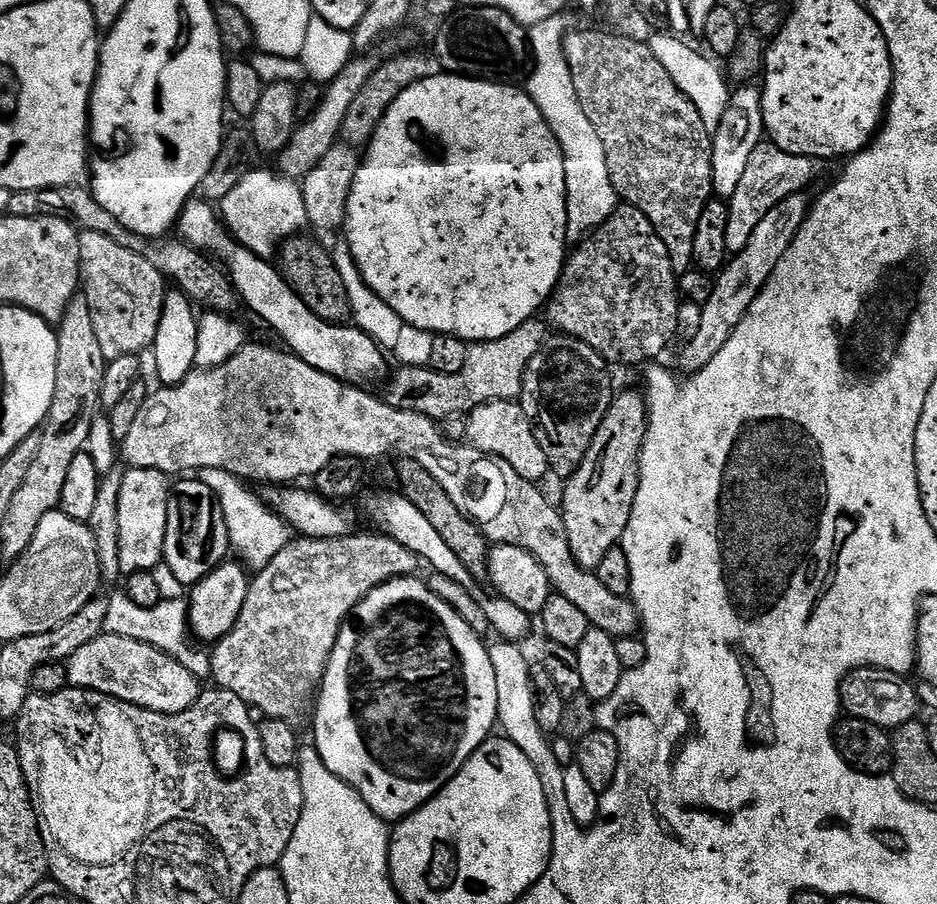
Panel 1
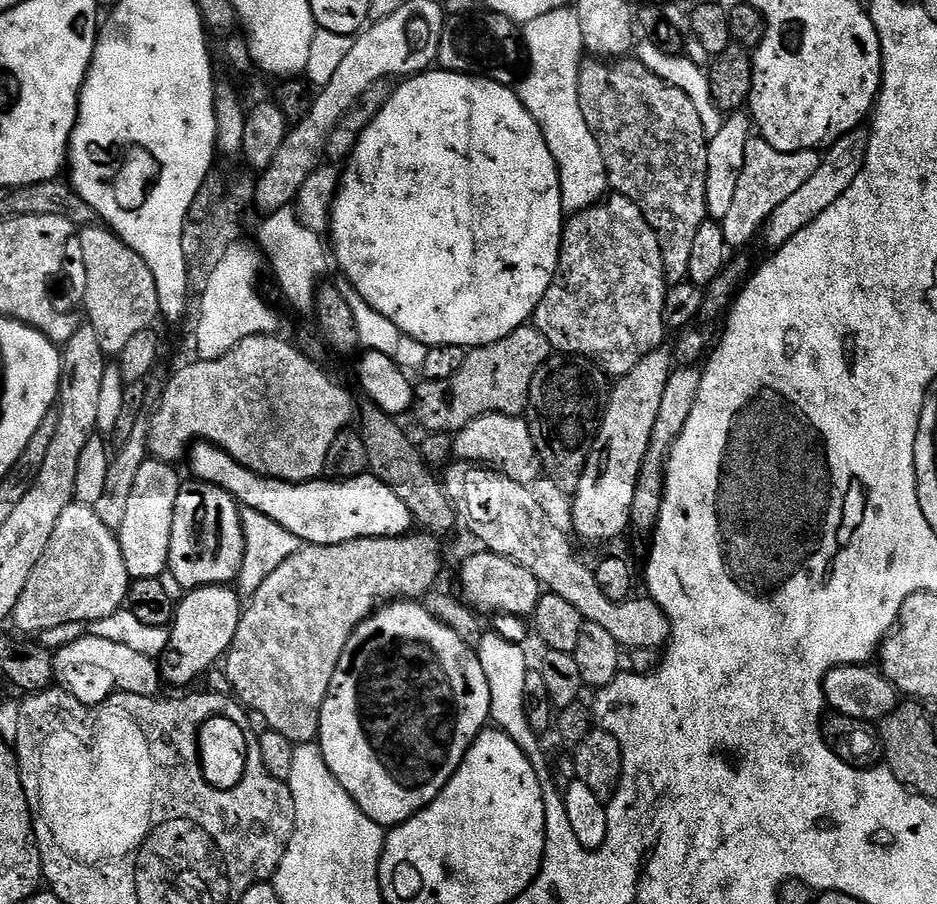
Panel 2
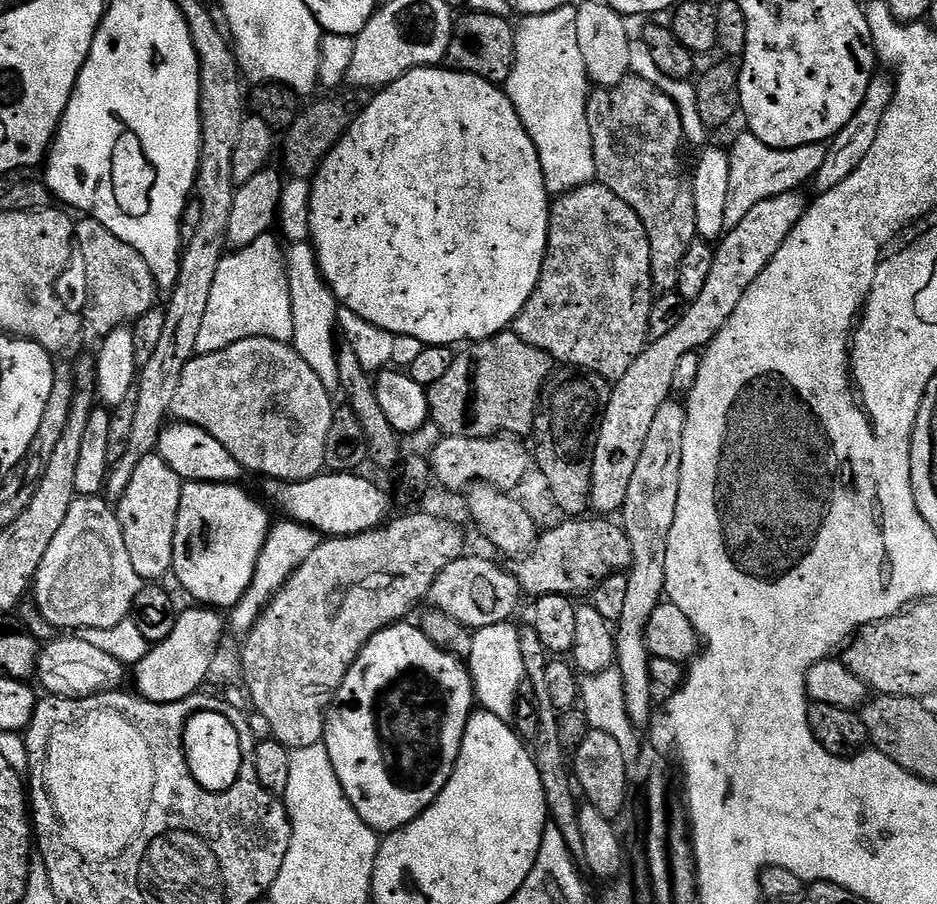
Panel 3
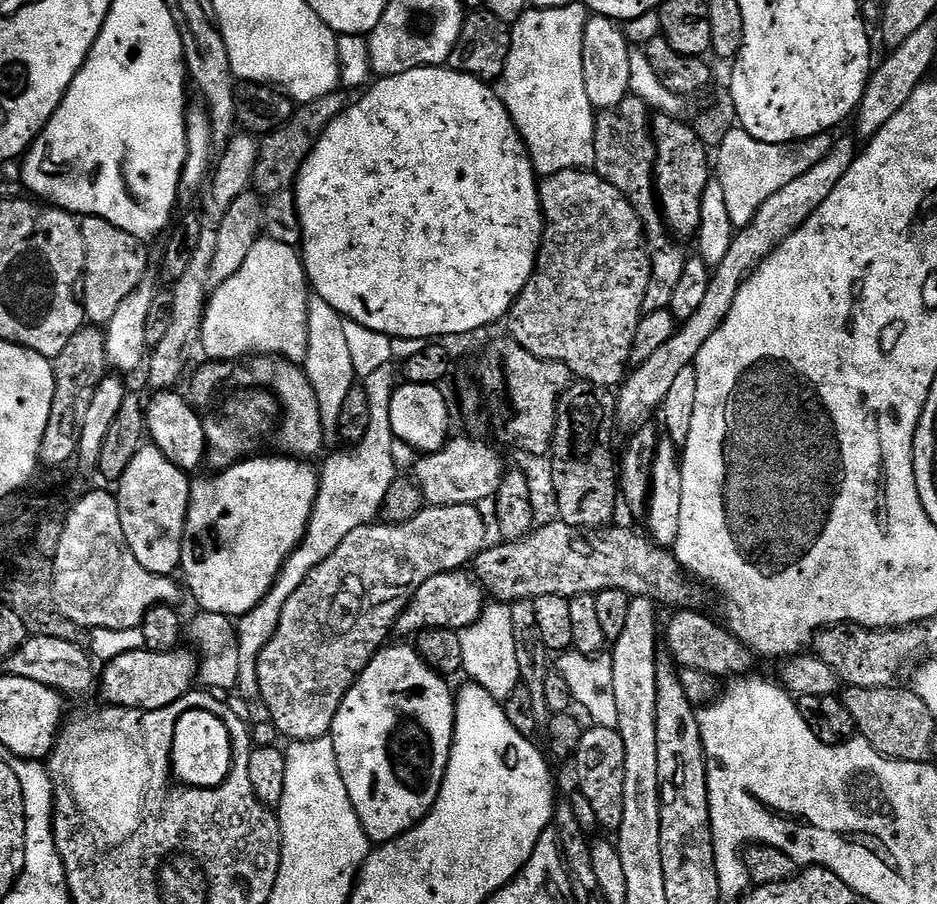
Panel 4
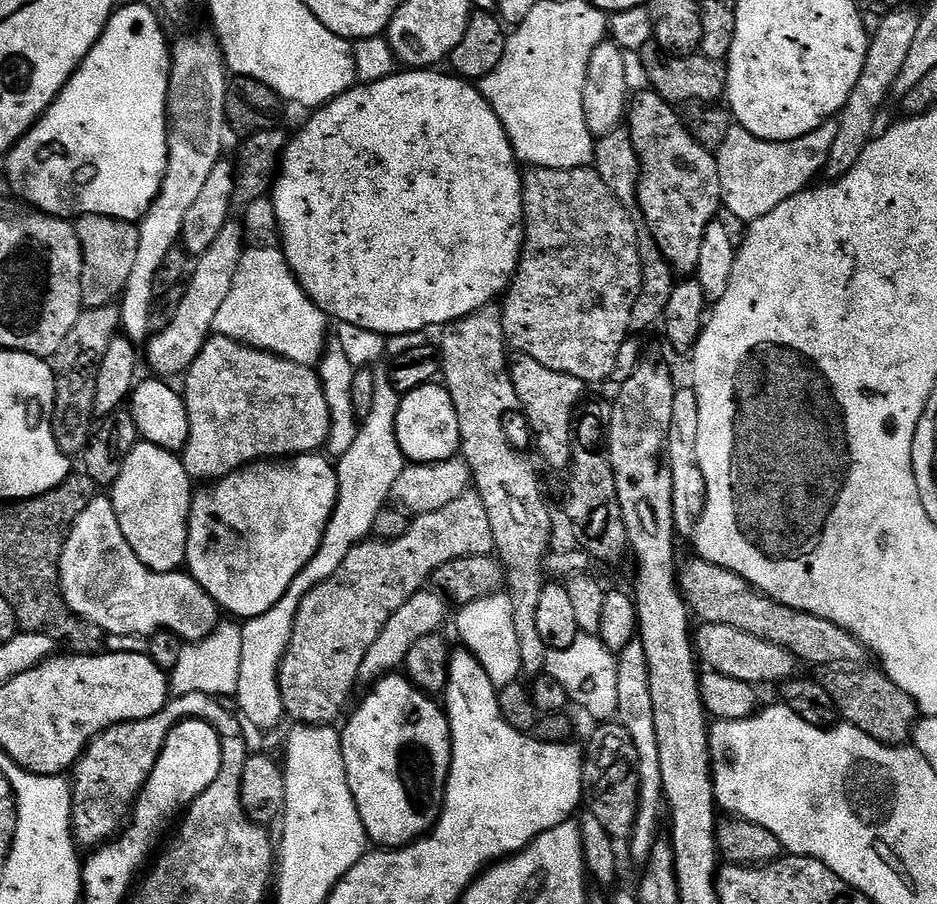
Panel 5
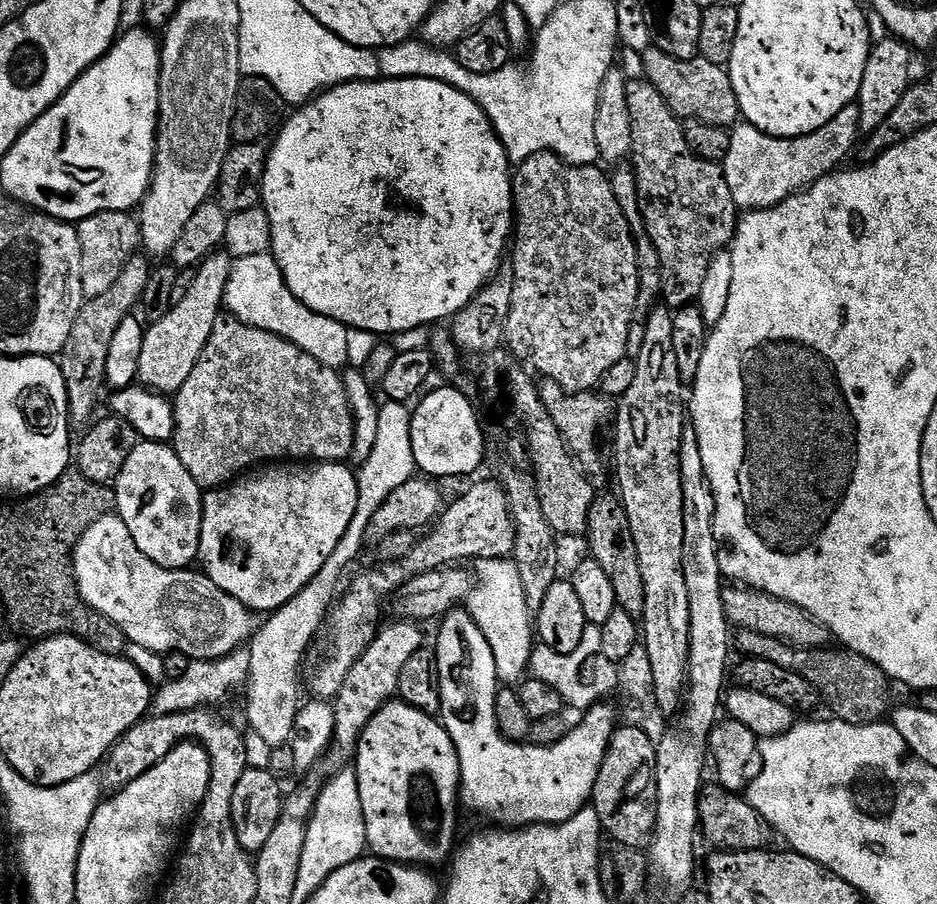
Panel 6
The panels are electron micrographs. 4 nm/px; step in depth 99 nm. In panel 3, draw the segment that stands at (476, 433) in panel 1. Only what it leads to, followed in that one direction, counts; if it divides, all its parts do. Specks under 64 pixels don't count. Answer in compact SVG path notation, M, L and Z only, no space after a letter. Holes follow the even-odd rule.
M497 434L494 436L491 436L490 439L486 438L466 438L465 436L444 436L443 439L441 439L441 444L437 446L436 449L433 450L433 452L430 452L430 459L432 461L432 475L434 477L435 483L437 485L441 484L444 488L449 488L450 491L456 492L461 488L461 490L467 489L469 486L479 482L481 484L489 484L490 486L494 486L495 488L501 489L501 490L516 490L519 489L523 482L523 476L527 474L528 470L530 469L530 448L528 445L528 448L523 439L517 438L515 436L506 436L503 434Z

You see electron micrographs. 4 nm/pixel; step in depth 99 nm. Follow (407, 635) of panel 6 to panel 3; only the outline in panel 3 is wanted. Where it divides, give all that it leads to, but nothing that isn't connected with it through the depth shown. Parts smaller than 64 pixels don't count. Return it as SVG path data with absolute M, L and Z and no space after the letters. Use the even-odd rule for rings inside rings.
M465 554L450 562L450 566L446 566L446 570L442 570L442 574L434 578L427 599L431 607L437 608L442 614L450 614L454 622L466 629L475 630L509 623L520 600L522 601L522 593L520 583L509 569L507 572L502 565L495 564L492 560Z

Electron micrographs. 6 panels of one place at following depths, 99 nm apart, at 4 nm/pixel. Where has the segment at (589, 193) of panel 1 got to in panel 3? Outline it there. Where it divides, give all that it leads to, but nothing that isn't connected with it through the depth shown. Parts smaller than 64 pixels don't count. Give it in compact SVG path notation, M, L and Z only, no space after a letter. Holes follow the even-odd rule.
M566 2L550 14L523 17L515 29L516 61L506 85L510 102L538 150L544 181L553 197L596 180L594 146L586 122L590 83L578 46L575 16L576 8Z

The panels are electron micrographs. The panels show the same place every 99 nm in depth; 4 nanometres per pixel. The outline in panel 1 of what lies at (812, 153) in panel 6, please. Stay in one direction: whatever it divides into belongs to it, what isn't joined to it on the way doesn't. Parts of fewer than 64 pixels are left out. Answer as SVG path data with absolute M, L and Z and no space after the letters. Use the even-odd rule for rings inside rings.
M761 142L754 154L750 154L750 162L746 162L746 174L742 174L742 182L738 182L738 190L734 190L732 199L727 201L728 225L726 226L726 246L729 253L735 254L746 250L746 242L750 242L750 234L758 227L758 222L774 210L786 198L795 192L804 192L812 180L813 161L806 156L795 156L782 150L777 144Z

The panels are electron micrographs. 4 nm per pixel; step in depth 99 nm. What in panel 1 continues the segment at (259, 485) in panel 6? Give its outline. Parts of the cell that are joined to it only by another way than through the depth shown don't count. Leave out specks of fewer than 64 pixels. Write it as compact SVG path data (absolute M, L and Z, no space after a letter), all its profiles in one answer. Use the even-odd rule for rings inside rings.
M180 478L168 501L166 542L163 563L168 564L172 576L180 584L196 585L214 569L229 559L230 545L226 522L222 518L216 495L198 478ZM192 479L192 480L188 480Z

